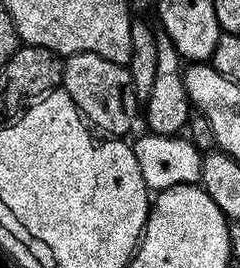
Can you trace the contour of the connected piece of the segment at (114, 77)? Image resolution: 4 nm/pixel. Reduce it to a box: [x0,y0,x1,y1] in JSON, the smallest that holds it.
[61,53,140,137]

